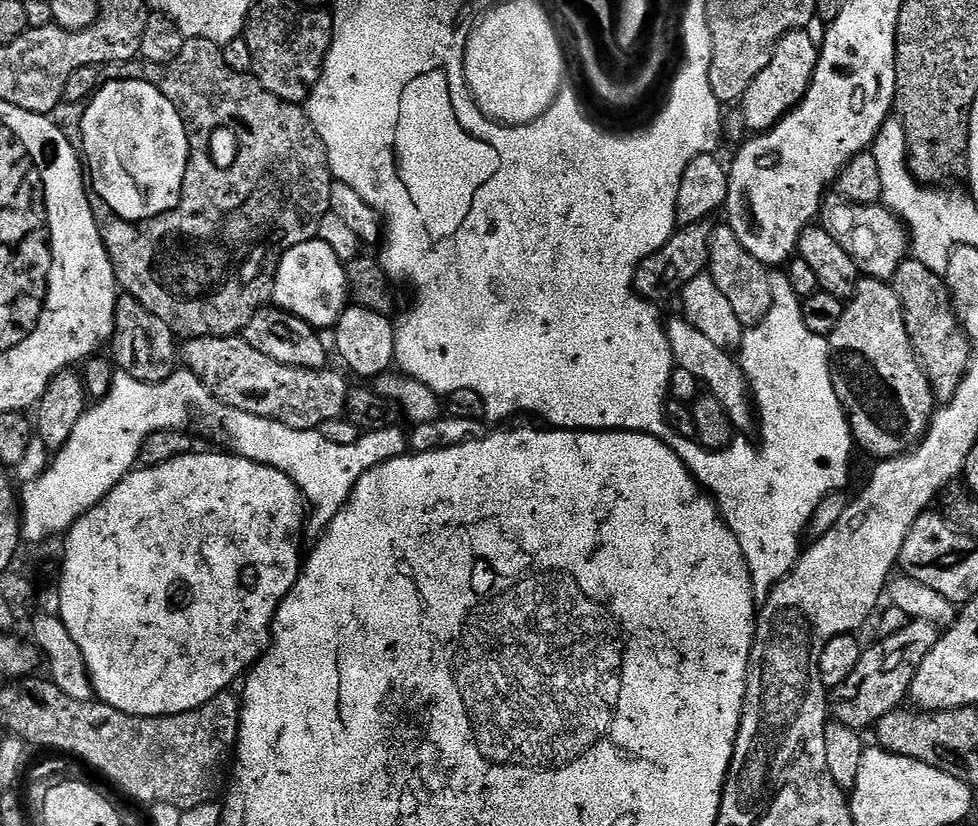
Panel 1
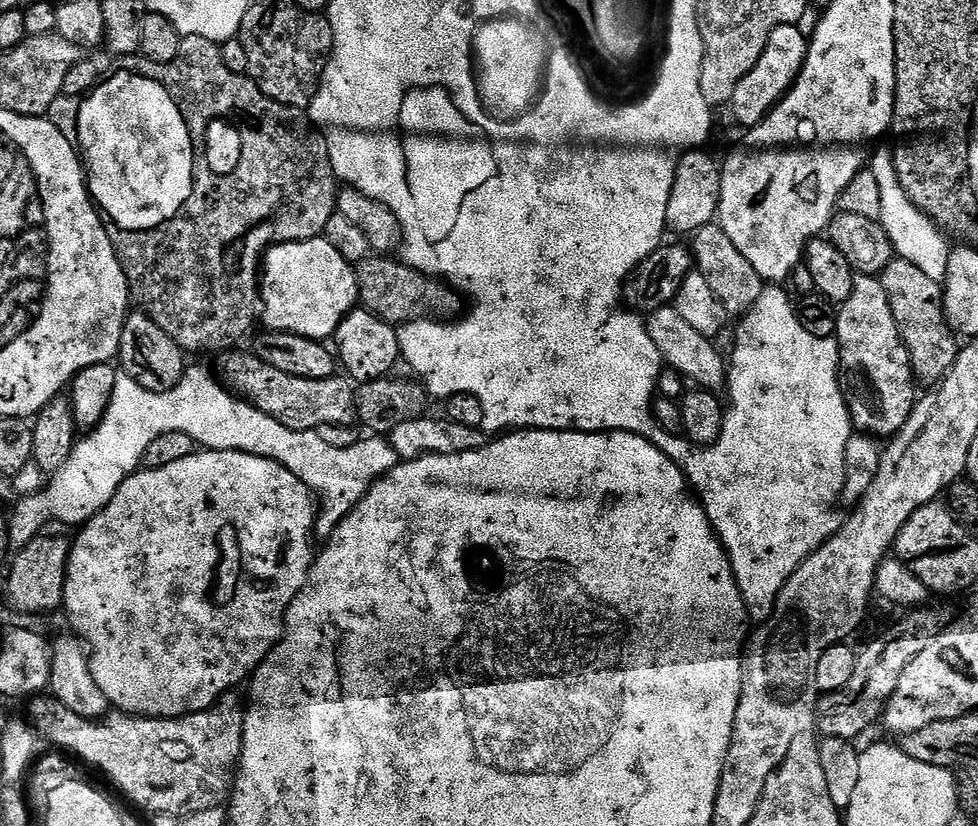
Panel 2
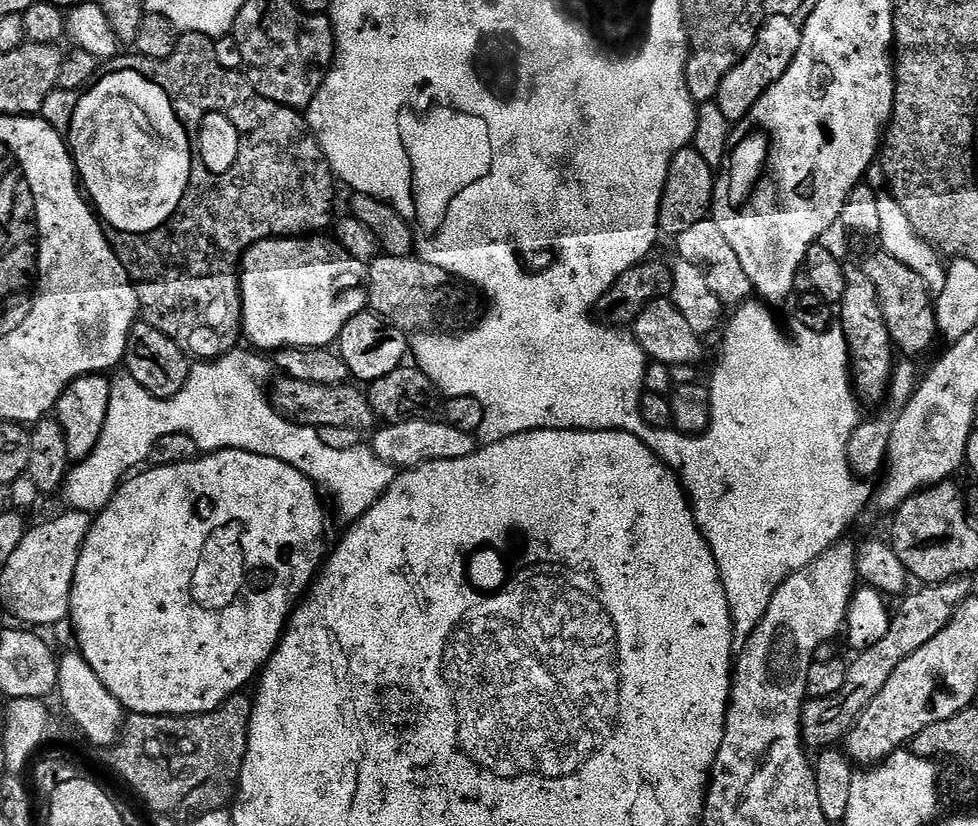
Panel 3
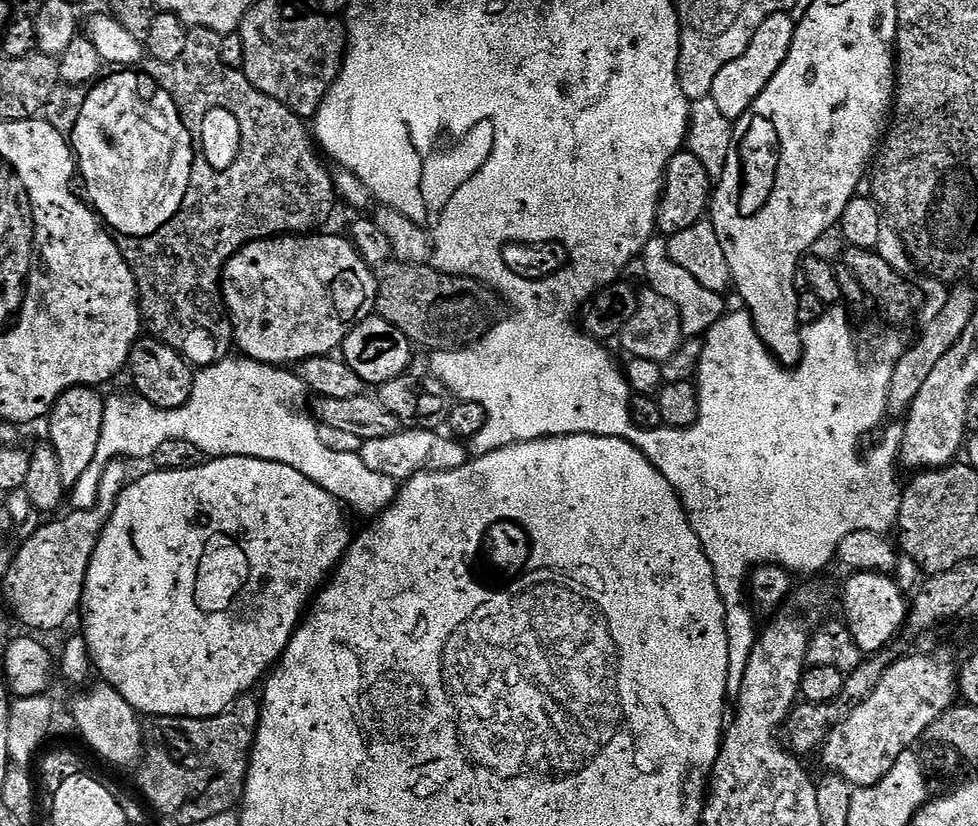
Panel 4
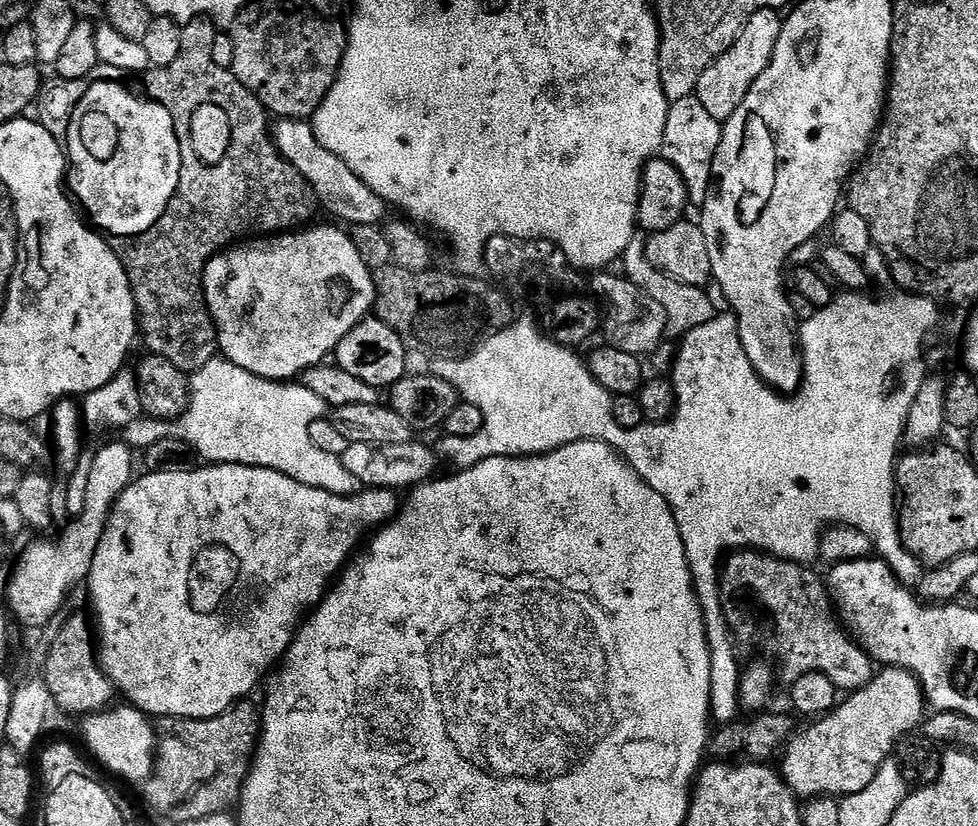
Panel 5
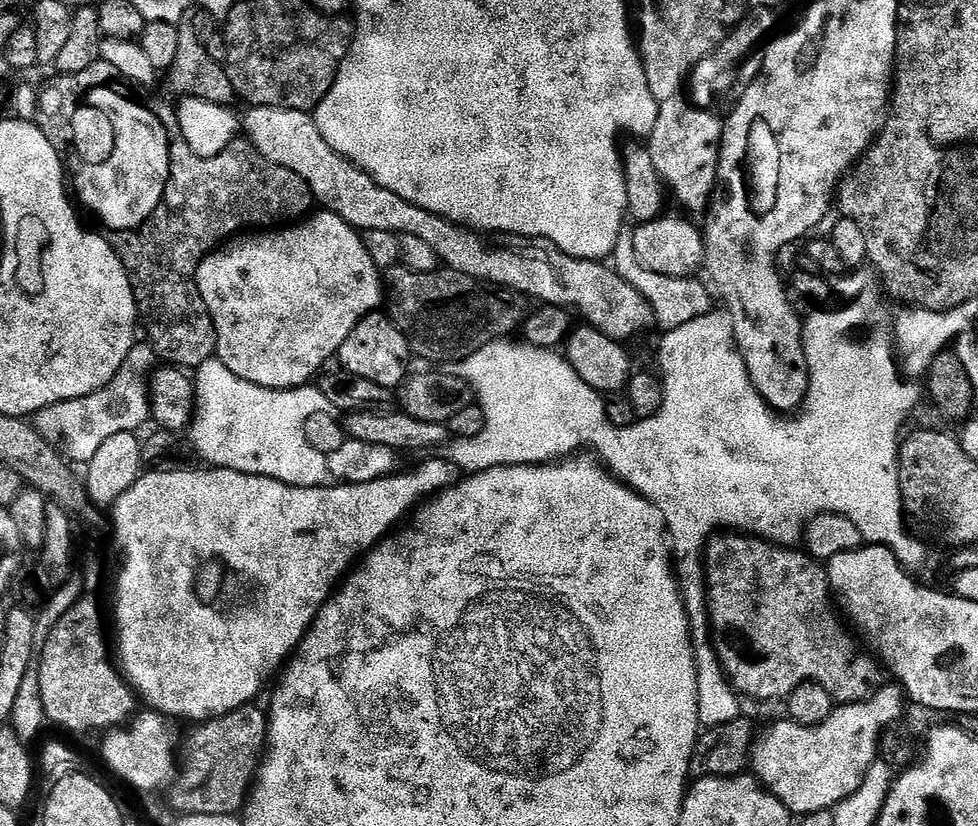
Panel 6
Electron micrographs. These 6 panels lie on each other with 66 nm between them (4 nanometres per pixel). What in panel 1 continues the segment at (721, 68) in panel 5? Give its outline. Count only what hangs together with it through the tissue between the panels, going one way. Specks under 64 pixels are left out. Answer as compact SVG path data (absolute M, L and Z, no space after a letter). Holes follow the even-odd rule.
M806 30L788 32L777 42L766 70L762 70L762 74L758 74L754 82L750 82L742 101L744 124L749 128L749 133L768 131L799 104L814 78L819 57L819 47L810 42L810 34Z

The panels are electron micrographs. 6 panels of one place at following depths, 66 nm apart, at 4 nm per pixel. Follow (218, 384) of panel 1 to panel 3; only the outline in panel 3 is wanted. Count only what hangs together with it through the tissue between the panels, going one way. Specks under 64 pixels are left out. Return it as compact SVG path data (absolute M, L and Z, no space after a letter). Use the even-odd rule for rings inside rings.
M280 378L276 384L274 407L280 415L288 417L292 423L303 424L306 428L346 427L348 430L356 430L364 434L377 427L378 417L370 406L367 395L361 389L359 392L352 387L351 383L338 386L314 386L308 382Z

